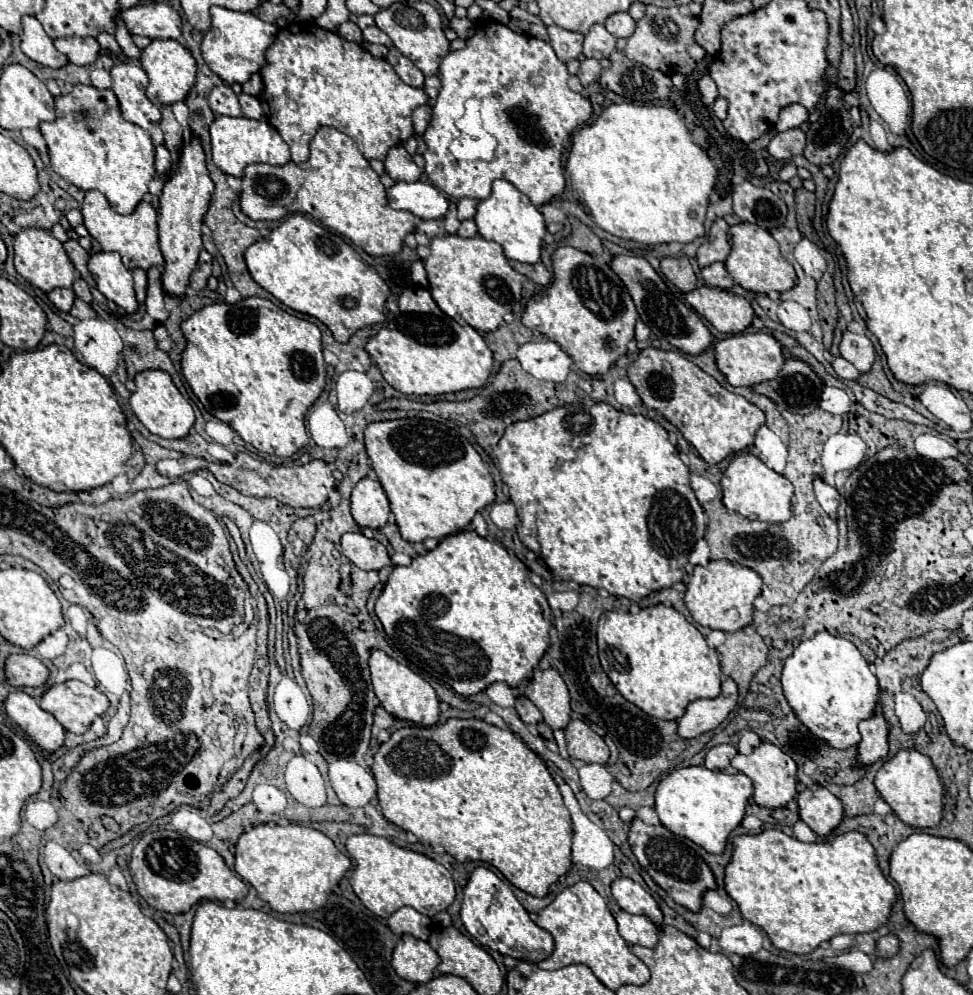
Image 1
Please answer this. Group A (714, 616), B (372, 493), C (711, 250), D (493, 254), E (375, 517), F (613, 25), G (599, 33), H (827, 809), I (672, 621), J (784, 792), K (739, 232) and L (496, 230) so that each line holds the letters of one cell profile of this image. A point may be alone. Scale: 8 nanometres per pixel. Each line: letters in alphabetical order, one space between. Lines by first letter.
A
B E
C
D
F
G
H
I
J
K
L

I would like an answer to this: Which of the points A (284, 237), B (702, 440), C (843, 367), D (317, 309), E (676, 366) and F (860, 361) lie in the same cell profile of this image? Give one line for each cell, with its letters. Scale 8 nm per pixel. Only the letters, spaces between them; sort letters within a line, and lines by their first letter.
A D
B E
C
F

